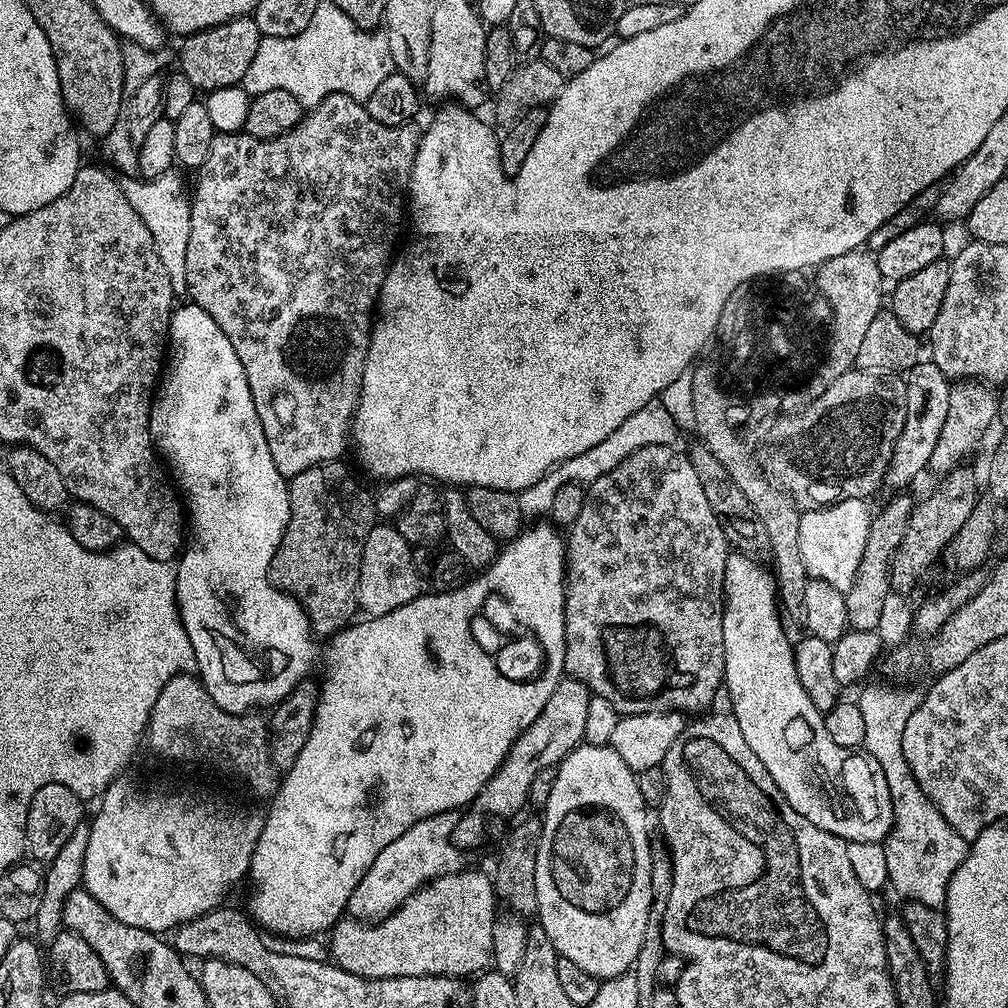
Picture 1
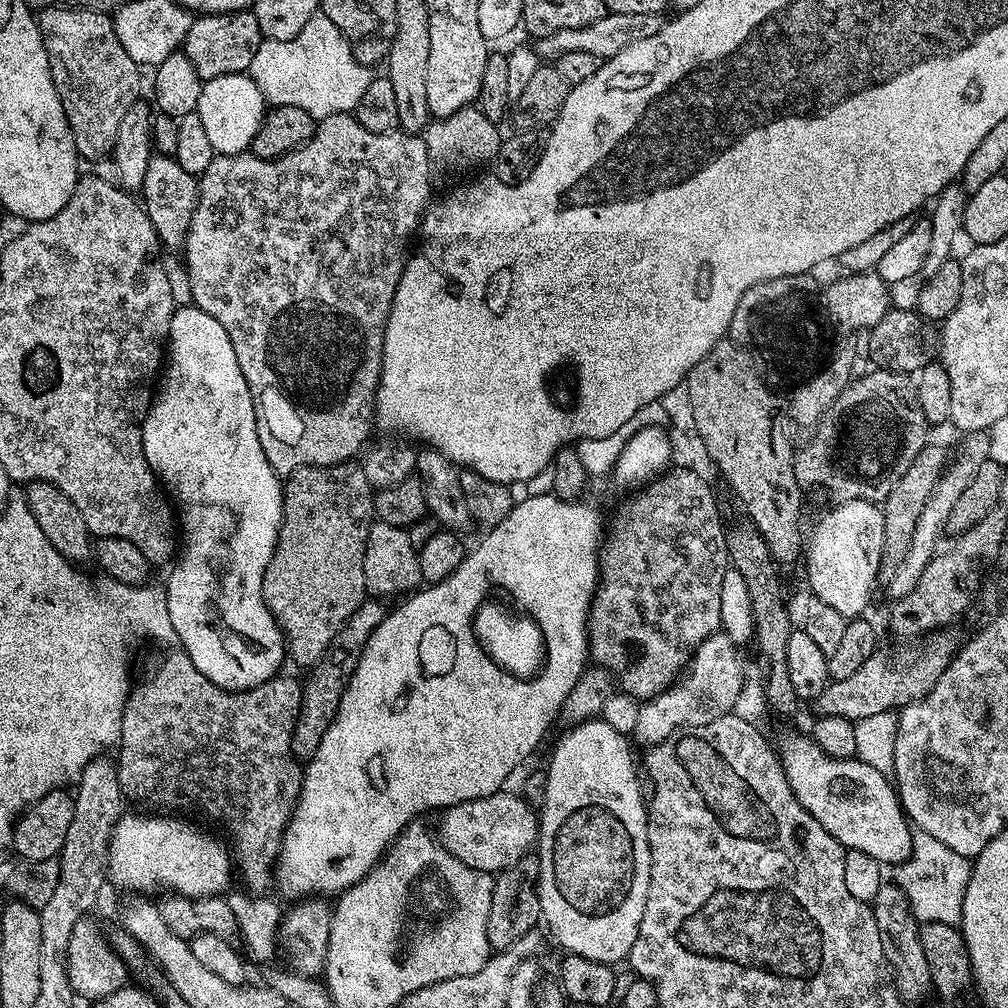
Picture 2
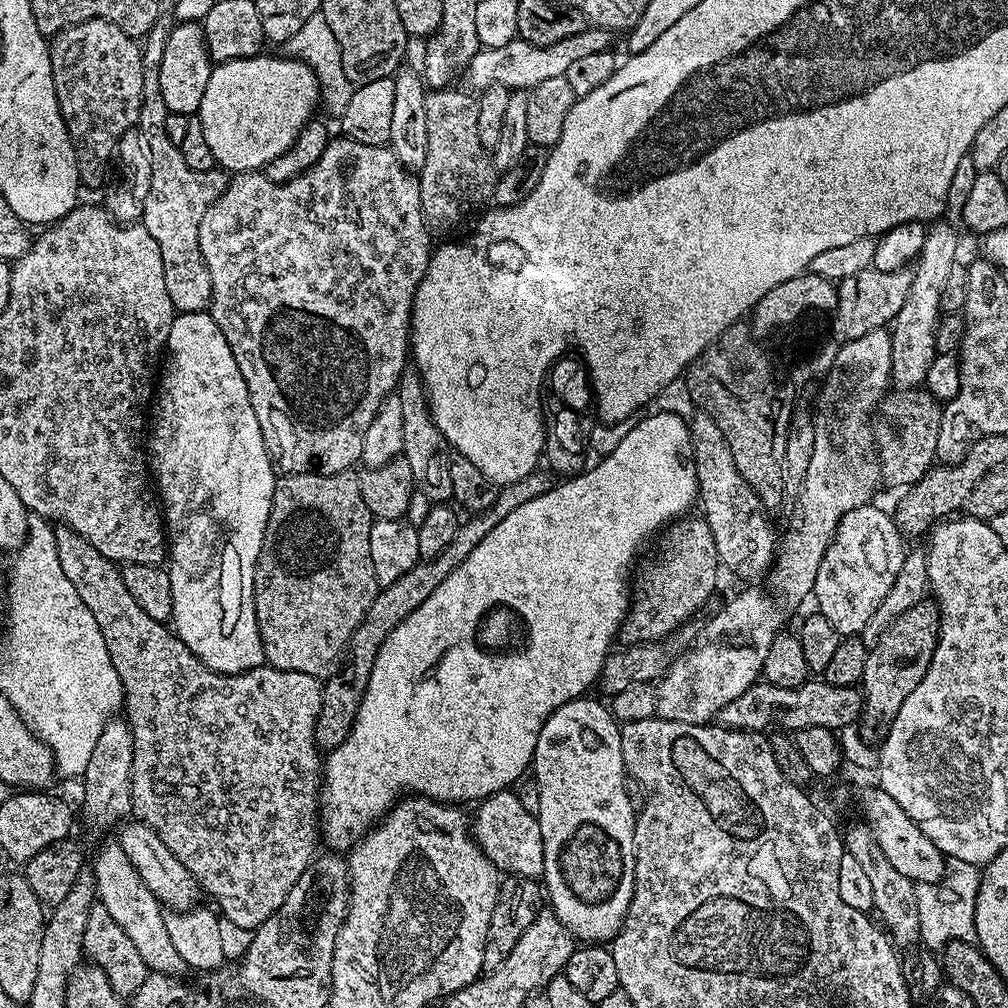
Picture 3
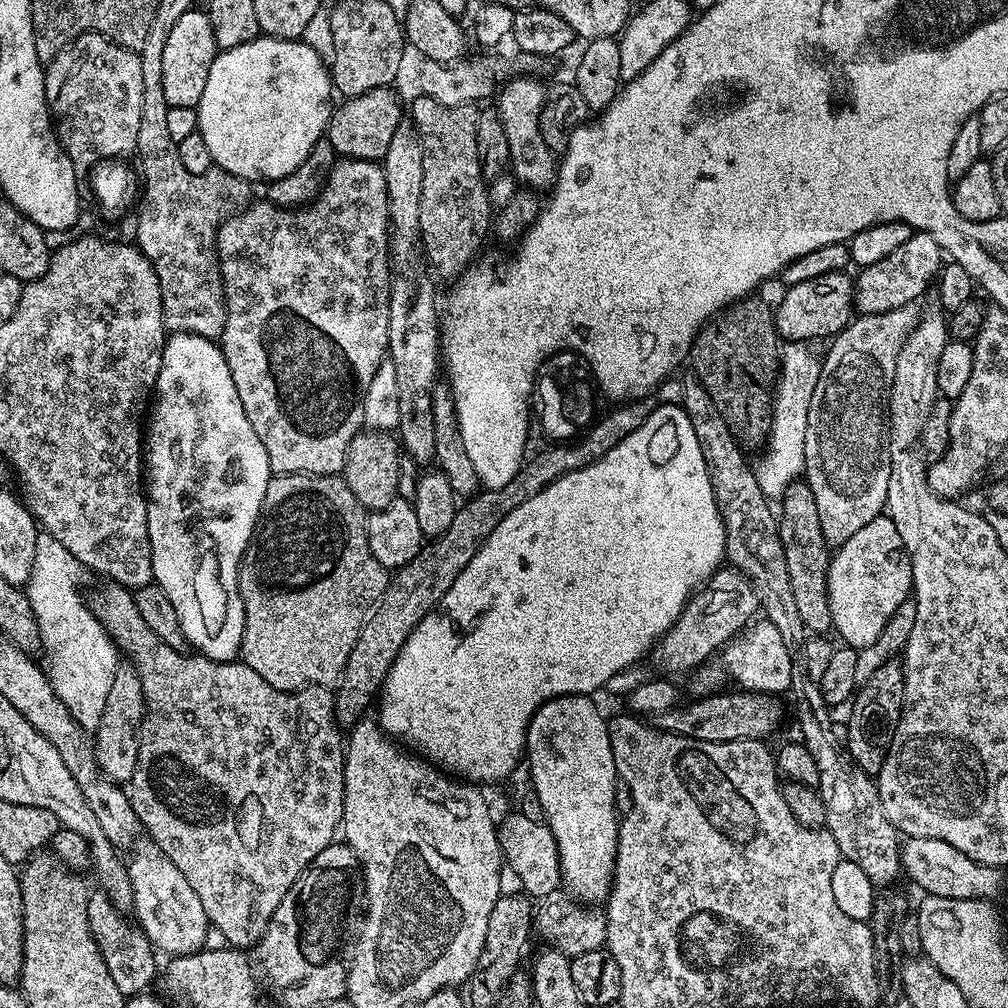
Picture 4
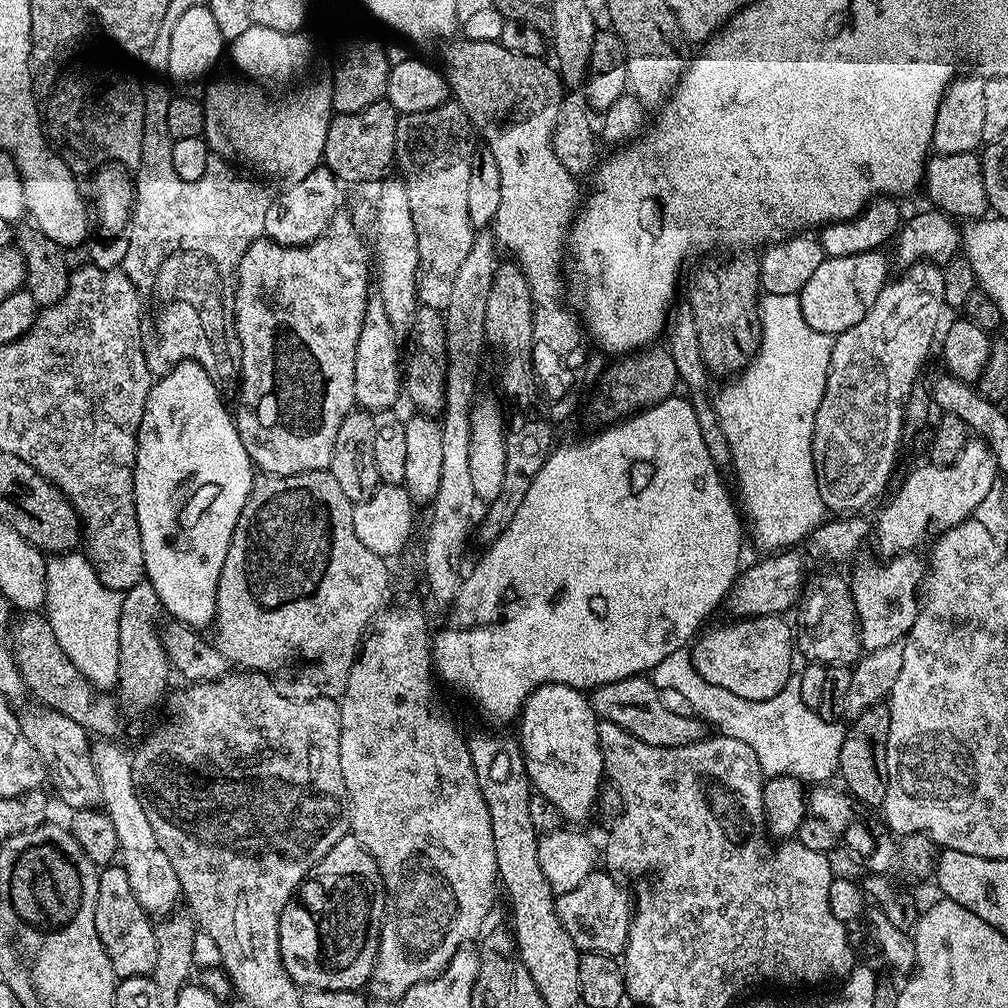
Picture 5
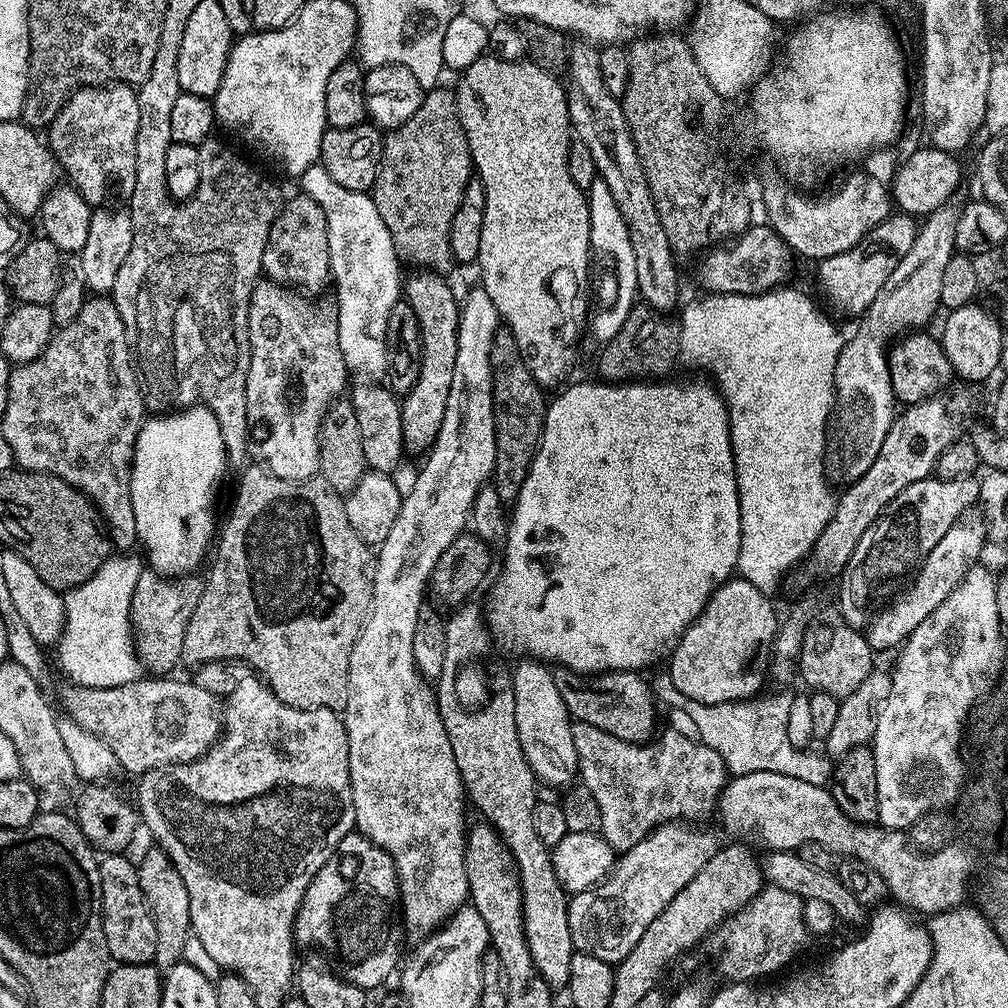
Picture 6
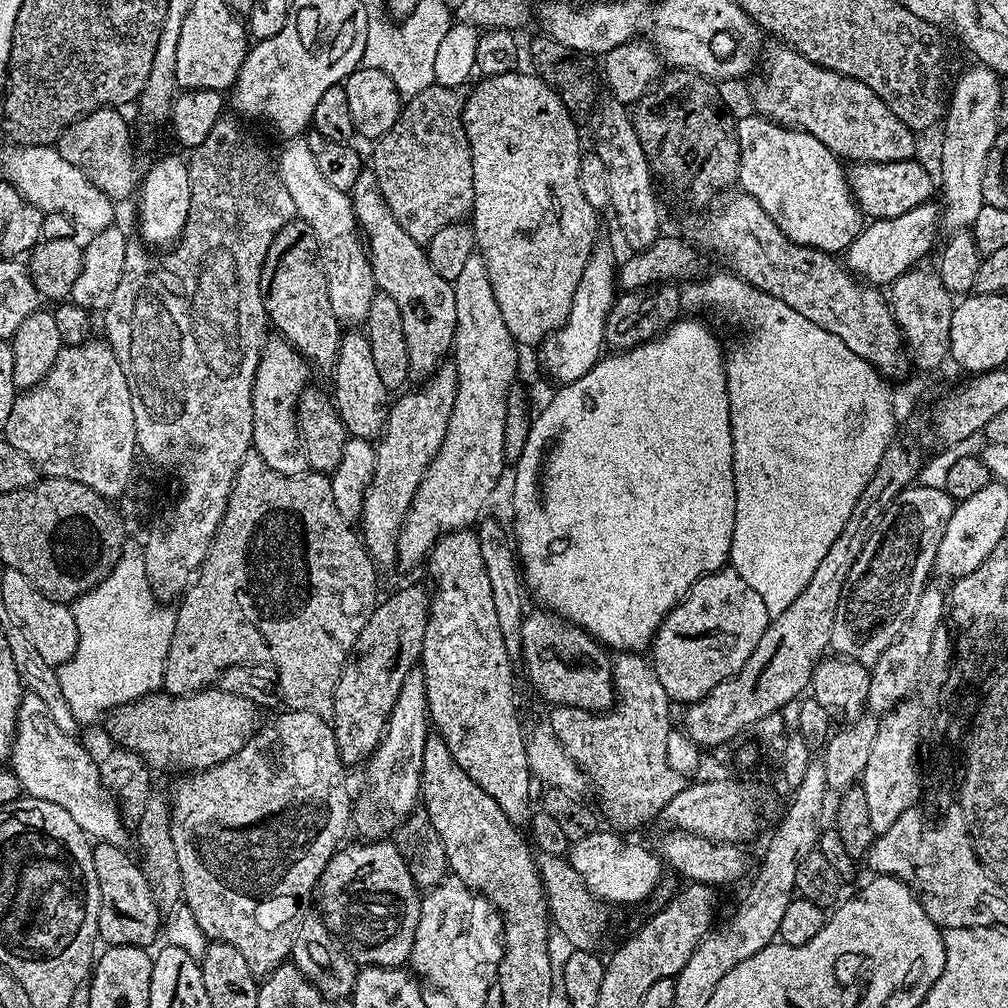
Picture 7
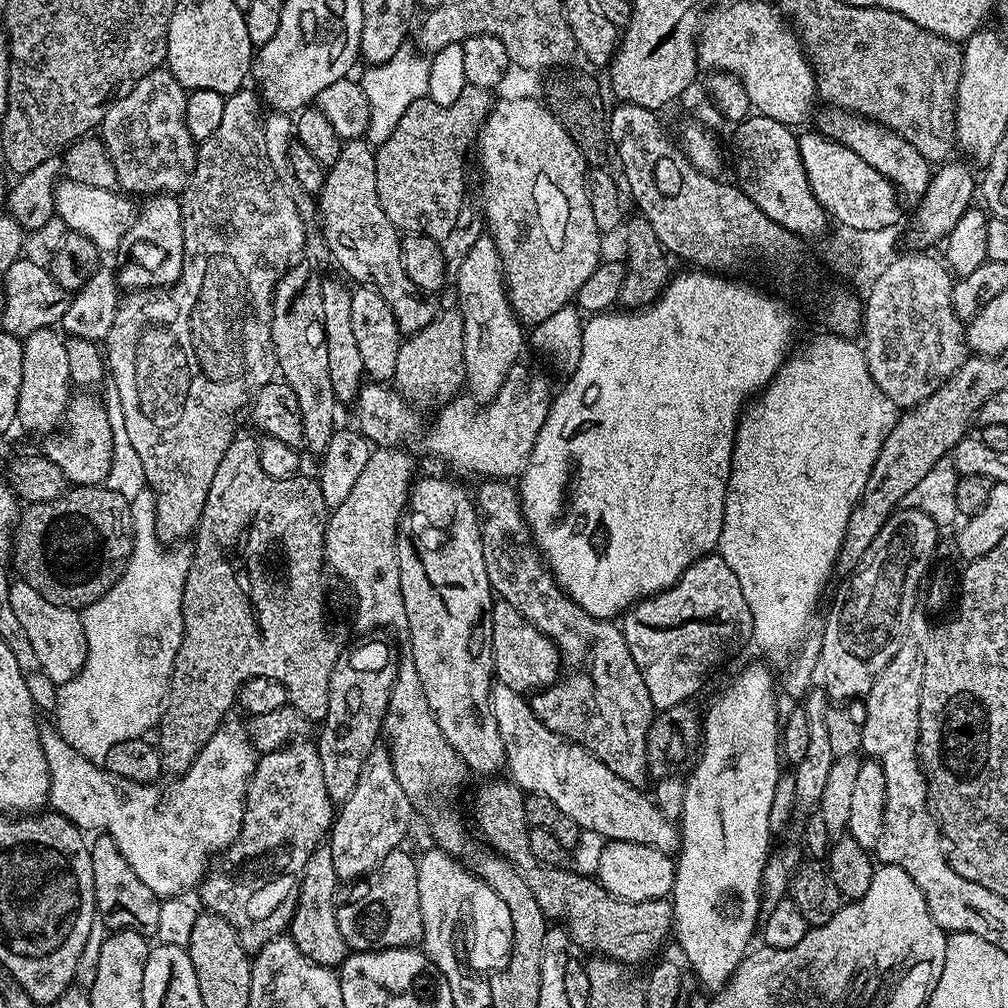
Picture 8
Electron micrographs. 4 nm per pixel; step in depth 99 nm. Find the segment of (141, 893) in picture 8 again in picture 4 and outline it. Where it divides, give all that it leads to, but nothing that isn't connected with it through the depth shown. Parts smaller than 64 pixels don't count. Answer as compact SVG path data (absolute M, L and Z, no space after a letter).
M96 890L89 895L88 898L88 917L90 918L90 934L94 938L94 942L98 946L98 950L102 954L102 958L106 962L106 970L110 970L110 978L114 978L114 986L118 986L118 990L125 998L136 996L139 992L147 992L153 986L152 983L157 983L158 980L158 964L156 968L156 956L158 957L157 949L152 947L150 938L140 929L139 924L132 922L128 925L128 920L121 909L115 908L112 905L112 899L103 892Z

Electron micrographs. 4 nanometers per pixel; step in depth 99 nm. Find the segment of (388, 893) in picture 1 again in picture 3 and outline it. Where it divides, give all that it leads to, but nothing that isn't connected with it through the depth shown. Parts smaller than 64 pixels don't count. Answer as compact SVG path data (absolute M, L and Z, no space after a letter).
M505 790L479 801L474 816L474 839L486 858L509 877L523 877L535 881L544 874L544 851L542 830L537 816L522 806L515 791Z

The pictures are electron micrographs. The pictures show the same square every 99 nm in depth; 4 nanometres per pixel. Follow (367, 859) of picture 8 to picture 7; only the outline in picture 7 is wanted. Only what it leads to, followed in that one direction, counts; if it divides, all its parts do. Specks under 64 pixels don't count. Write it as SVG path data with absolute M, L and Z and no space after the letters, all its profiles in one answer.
M413 670L406 674L406 682L402 682L384 737L367 763L368 789L354 804L354 828L364 835L361 837L369 841L387 837L417 811L422 796L420 771L424 765L424 746L429 738L428 686L423 671Z

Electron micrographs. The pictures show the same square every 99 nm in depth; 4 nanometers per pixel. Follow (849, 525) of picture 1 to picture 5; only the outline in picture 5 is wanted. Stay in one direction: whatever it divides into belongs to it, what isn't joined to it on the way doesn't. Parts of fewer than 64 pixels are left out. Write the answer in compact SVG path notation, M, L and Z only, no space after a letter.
M901 554L891 557L884 564L860 564L850 575L850 587L854 606L856 607L856 618L860 629L861 649L873 652L882 650L882 646L901 643L907 637L909 630L914 626L916 616L920 613L920 600L918 597L922 592L922 585L926 575L926 564L916 554Z

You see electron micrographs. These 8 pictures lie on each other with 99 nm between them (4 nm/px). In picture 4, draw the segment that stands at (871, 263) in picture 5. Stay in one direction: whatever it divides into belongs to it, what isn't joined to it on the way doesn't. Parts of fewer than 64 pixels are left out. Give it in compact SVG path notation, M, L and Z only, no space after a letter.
M847 271L830 272L791 285L774 308L777 333L796 342L812 342L815 336L836 337L854 316L854 280L848 275Z

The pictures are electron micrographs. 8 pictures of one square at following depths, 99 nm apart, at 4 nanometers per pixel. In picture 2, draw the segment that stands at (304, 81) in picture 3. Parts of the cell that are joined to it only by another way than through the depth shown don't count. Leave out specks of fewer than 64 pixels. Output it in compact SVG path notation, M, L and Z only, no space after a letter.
M239 72L238 74L226 74L222 78L204 81L204 89L201 90L201 97L195 111L202 118L202 126L210 137L210 146L222 156L236 156L240 152L247 152L252 147L252 140L258 134L261 124L266 115L266 101L251 76Z

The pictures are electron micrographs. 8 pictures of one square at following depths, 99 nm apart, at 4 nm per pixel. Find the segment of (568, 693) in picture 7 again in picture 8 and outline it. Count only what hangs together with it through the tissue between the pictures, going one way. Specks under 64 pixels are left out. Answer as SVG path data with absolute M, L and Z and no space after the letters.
M497 599L490 613L492 641L492 670L495 679L510 686L510 690L524 694L529 690L550 687L562 675L560 649L542 630L538 630L510 602Z

